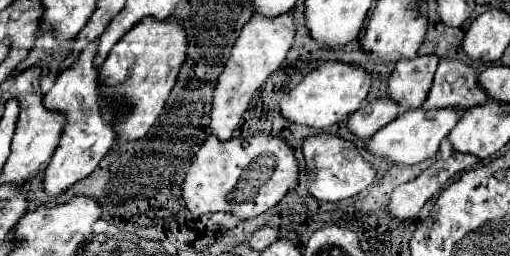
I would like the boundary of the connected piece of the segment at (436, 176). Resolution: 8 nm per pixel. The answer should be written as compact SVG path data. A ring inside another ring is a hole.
M453 152L447 160L439 158L433 166L423 170L415 180L401 184L393 190L391 202L389 202L389 212L397 220L409 220L413 218L425 202L439 192L455 174L473 168L479 164L479 158L475 154L463 154L463 152Z

